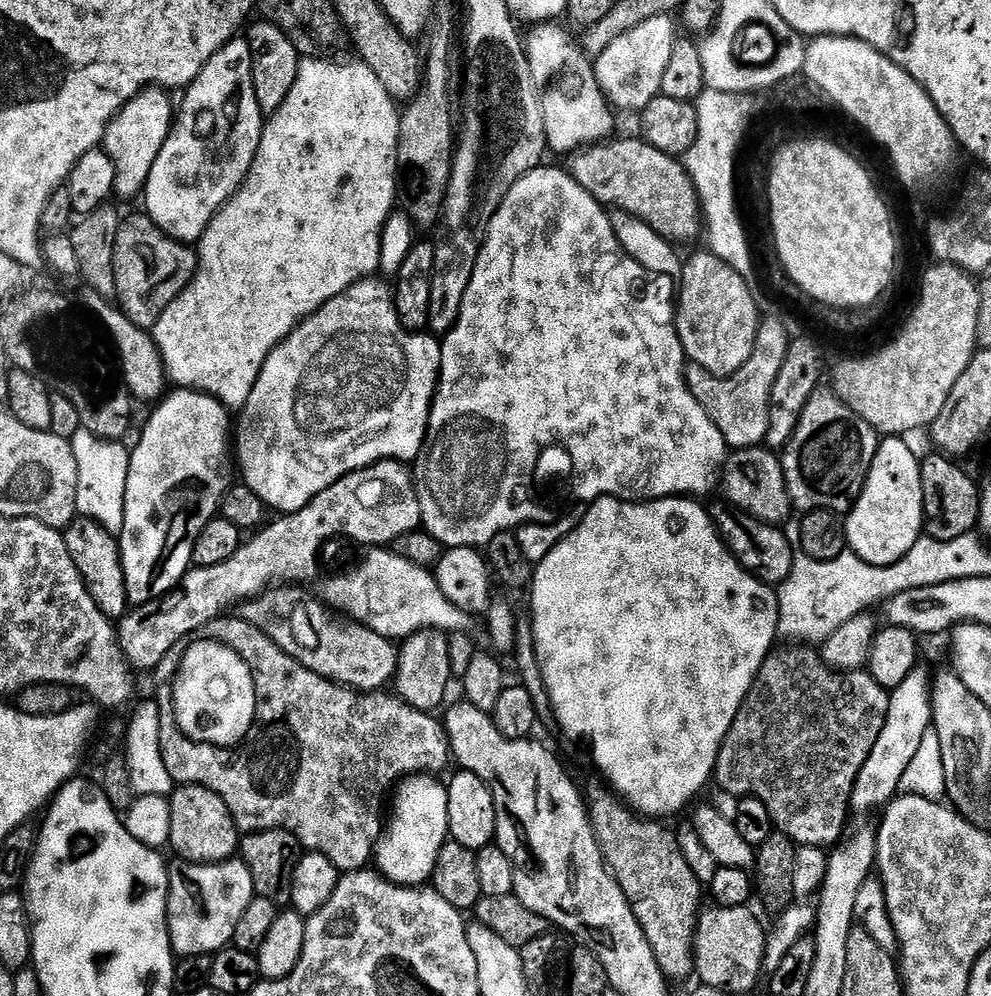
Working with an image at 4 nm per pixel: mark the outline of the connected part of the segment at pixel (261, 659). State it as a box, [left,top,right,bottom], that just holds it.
[230,626,450,873]

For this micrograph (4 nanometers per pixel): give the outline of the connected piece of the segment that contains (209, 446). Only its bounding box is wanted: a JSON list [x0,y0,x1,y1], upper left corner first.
[126,387,234,607]

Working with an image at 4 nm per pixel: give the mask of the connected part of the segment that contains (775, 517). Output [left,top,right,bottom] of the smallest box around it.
[722,446,793,526]

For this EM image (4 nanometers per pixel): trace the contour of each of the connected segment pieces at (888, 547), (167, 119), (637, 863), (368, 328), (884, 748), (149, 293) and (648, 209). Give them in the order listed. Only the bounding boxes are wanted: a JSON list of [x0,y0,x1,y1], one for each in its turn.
[[844,436,926,568],[102,86,174,200],[586,787,702,978],[234,278,442,514],[852,673,933,813],[114,214,198,329],[566,138,701,245]]

